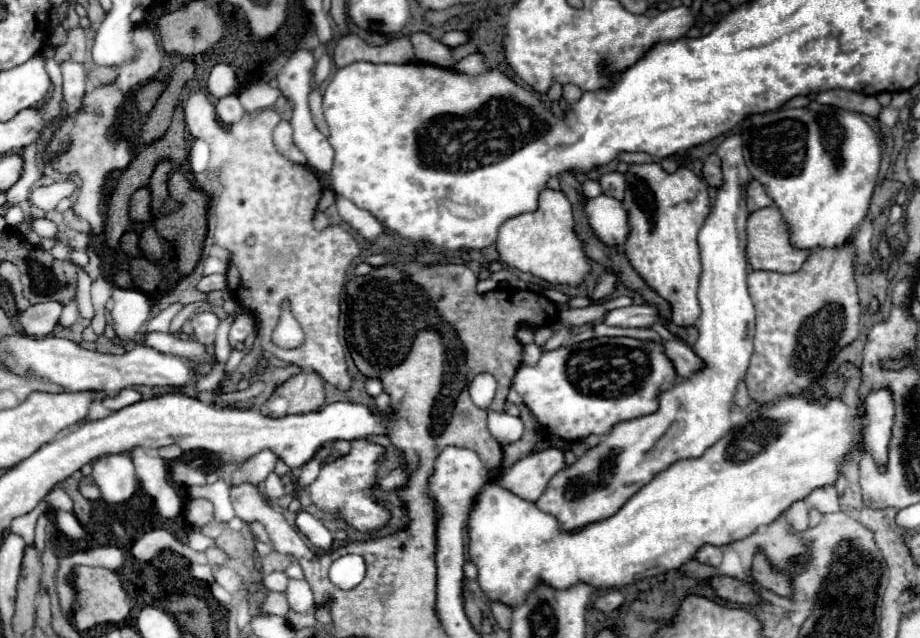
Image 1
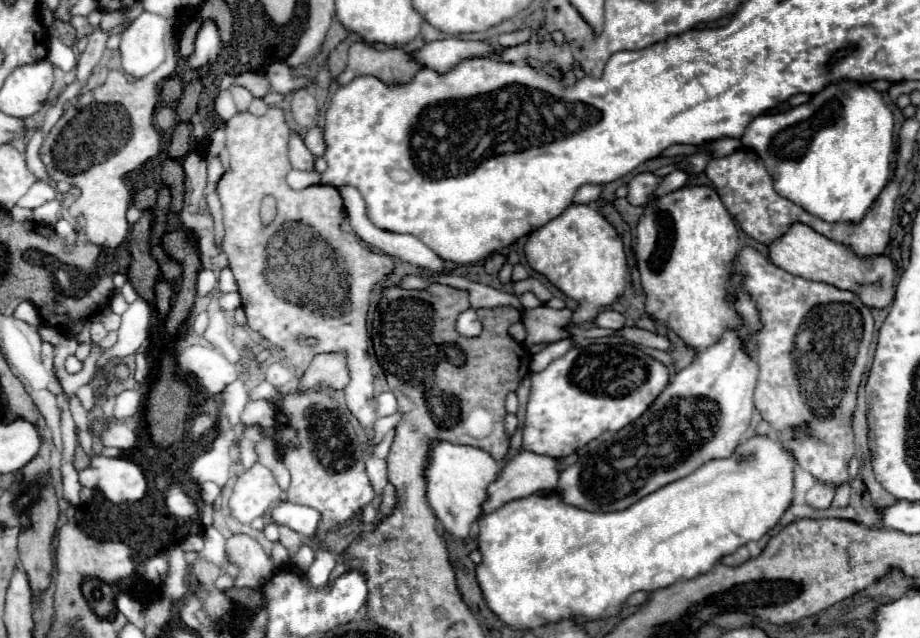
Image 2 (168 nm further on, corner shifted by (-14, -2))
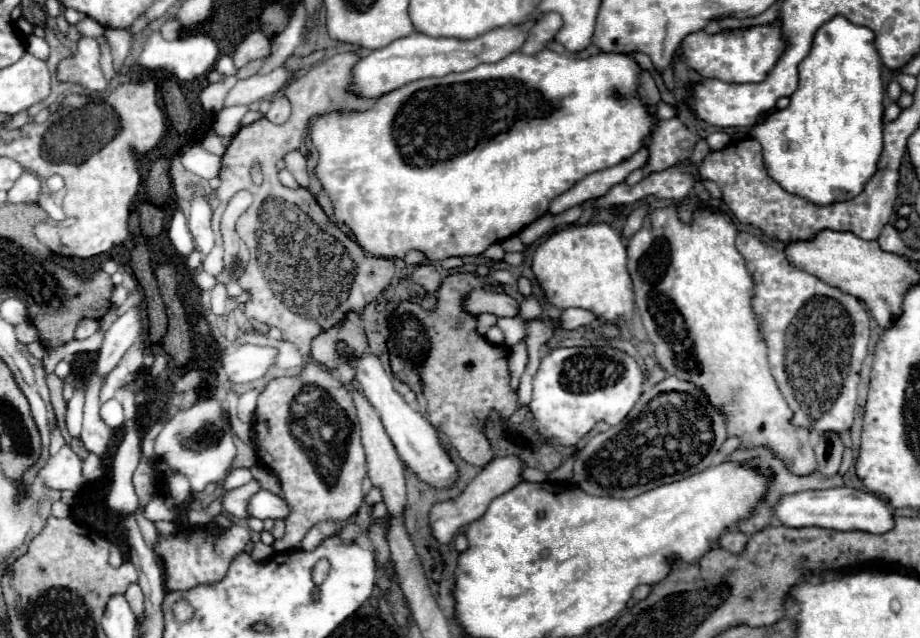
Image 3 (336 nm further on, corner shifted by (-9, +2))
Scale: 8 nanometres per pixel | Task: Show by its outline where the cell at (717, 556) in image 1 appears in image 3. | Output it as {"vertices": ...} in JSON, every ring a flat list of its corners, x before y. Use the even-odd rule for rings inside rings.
{"vertices":[[733,528,733,530,727,530,727,532,721,536,719,544,721,544,723,548,731,550,731,552,741,552,741,550,743,550,743,546,747,544,747,540,749,540,749,536,747,536,747,534,743,534,741,530]]}

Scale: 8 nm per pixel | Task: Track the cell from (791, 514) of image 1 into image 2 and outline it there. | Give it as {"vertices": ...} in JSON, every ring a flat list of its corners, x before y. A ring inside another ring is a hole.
{"vertices":[[814,484,808,494,806,494,806,504,816,508,816,510,824,510,830,506,834,498,834,488,832,486,822,486,822,484]]}

